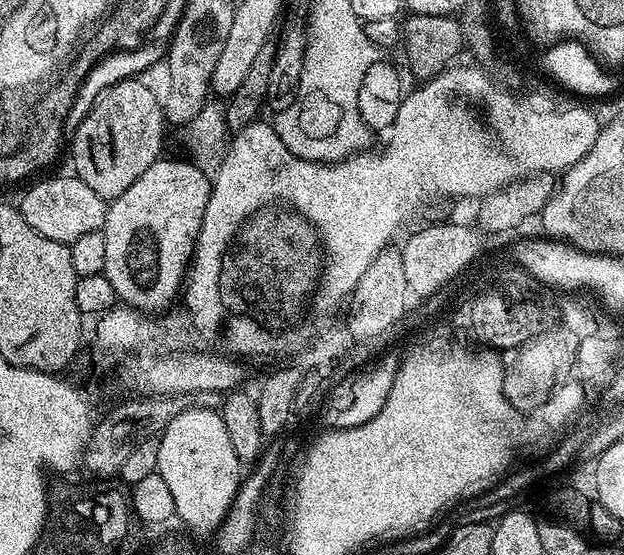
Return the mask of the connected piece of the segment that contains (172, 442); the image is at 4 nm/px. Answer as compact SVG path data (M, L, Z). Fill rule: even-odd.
M190 407L184 413L172 417L172 421L162 430L158 439L158 470L157 474L164 477L168 490L172 493L174 514L183 519L198 535L214 533L226 517L233 504L240 484L240 464L236 457L236 449L228 438L228 429L224 425L221 414L215 409Z

